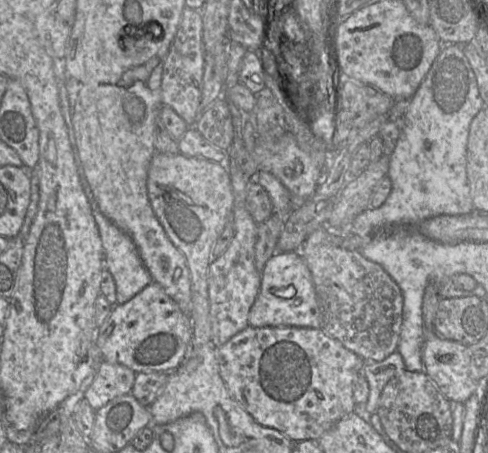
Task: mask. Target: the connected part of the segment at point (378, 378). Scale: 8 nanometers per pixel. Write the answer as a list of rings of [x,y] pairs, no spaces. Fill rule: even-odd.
[[[395,351],[380,362],[365,361],[363,374],[369,385],[369,397],[366,402],[366,410],[376,413],[380,394],[385,385],[396,375],[406,371],[401,355]]]

